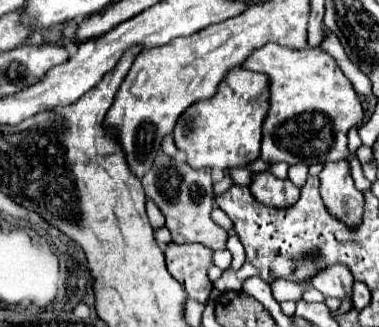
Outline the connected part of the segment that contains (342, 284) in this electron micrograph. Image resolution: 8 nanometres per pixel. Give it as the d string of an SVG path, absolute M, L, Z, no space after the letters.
M342 263L324 267L322 273L318 271L312 279L312 285L318 291L322 291L326 297L338 297L338 299L352 293L352 283L354 283L354 279L352 279L350 271L346 269L346 265L342 265Z

